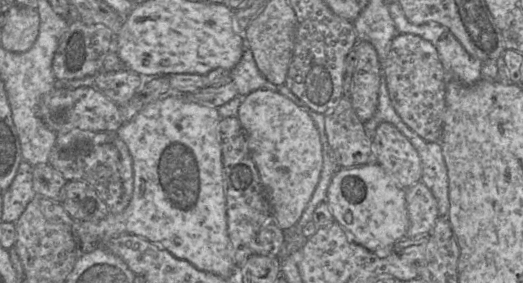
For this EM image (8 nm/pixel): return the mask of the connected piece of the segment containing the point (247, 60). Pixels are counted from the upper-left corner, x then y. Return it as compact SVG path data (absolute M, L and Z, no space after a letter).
M245 45L238 64L230 70L230 77L238 92L237 97L245 97L251 92L264 89L278 92L279 87L269 82L259 71L251 50Z

